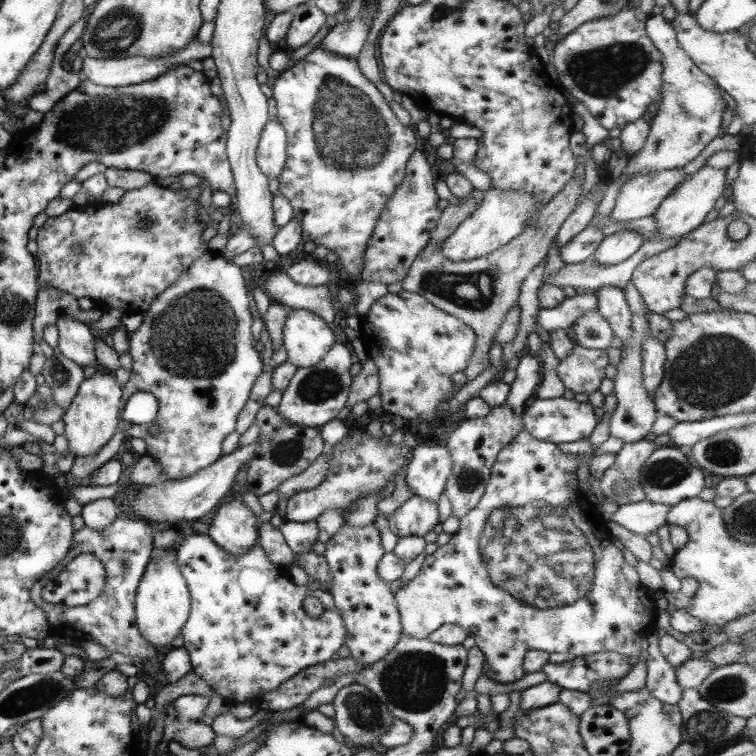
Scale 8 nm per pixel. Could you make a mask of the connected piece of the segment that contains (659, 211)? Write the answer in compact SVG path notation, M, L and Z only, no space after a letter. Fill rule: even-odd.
M700 166L697 173L685 178L677 188L673 188L673 191L661 200L652 214L656 222L659 240L681 238L703 223L705 214L713 208L715 200L724 193L726 188L725 171L723 168Z

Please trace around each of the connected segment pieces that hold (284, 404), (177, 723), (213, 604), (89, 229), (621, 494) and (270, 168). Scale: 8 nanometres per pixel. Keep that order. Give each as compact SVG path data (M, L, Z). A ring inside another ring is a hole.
M333 343L317 364L297 368L275 408L282 423L321 428L322 424L335 419L337 412L349 402L351 364L349 350L342 343Z
M166 718L163 726L163 743L178 742L181 746L191 749L213 744L214 733L210 726L199 721L185 721L177 718Z
M190 531L190 533L185 532L184 539L176 546L175 553L177 555L177 566L180 568L183 578L185 578L190 595L189 616L183 628L179 630L179 634L181 634L181 638L183 639L182 648L189 656L192 672L199 676L201 680L205 680L210 690L213 690L215 694L224 697L228 703L232 704L245 701L255 705L255 700L257 700L257 697L259 697L260 694L277 688L277 685L281 684L286 678L297 674L297 672L300 672L305 668L309 668L309 666L322 664L327 660L331 660L333 653L343 645L345 629L343 629L343 623L341 623L339 613L333 609L333 599L331 599L331 595L327 594L326 590L323 590L323 588L311 590L308 585L297 586L294 583L291 583L286 571L271 564L265 551L257 541L252 544L252 547L246 548L245 552L242 552L240 555L232 555L225 552L222 548L219 548L216 544L213 544L210 536L207 536L205 532L197 533ZM306 596L315 597L323 604L323 613L318 618L309 618L302 610L302 602ZM257 620L263 620L261 626L265 626L265 628L261 628L261 626L257 624Z
M155 182L138 190L125 191L120 199L111 205L101 202L85 203L81 207L69 208L56 217L47 217L46 222L37 229L38 288L53 287L69 293L76 299L85 296L101 312L119 308L122 314L143 314L154 296L167 288L193 262L209 252L207 244L201 241L203 226L197 215L201 205L198 198L191 201L185 197L185 191L172 192ZM73 247L79 247L81 254L75 254Z
M644 438L634 443L623 443L615 453L613 464L599 479L604 498L618 506L643 499L644 494L638 484L638 468L656 447Z
M269 118L263 126L255 150L256 166L267 179L281 174L286 159L286 136L277 120Z

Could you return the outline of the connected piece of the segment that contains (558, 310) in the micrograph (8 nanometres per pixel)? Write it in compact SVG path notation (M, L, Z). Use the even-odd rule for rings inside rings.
M590 290L584 295L569 298L565 296L561 303L553 308L540 308L536 316L536 324L541 330L568 330L570 324L584 312L596 310L596 290Z

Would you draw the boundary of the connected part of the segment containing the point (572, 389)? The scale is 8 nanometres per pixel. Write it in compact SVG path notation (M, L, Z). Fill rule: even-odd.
M574 344L572 351L563 360L558 362L555 372L561 379L568 395L584 398L599 388L599 383L605 378L603 368L606 364L609 363L607 362L607 355L605 355L604 351L581 348Z

